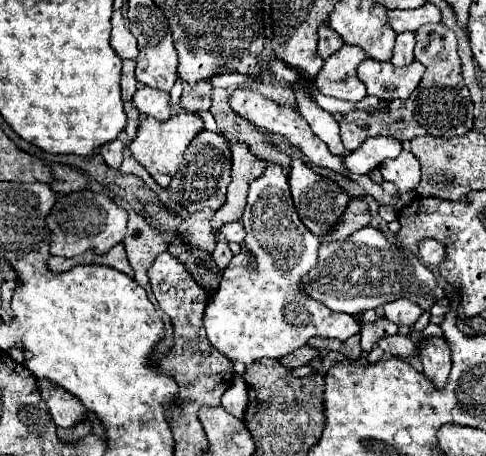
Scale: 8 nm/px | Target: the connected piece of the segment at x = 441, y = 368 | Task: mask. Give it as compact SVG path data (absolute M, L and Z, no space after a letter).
M427 337L419 343L419 359L423 363L423 373L437 385L447 383L451 371L451 351L449 345L439 337Z

